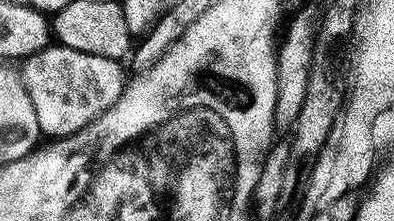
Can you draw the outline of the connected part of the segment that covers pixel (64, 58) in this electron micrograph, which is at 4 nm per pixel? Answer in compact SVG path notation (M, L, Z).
M52 45L53 47L45 47L42 49L34 50L34 53L29 58L24 60L23 65L23 78L27 85L27 91L31 93L31 105L35 105L35 117L39 117L39 129L42 136L48 137L50 140L65 139L68 135L74 135L82 131L87 125L94 123L98 117L109 108L116 99L121 95L125 89L127 82L127 75L121 72L122 64L115 59L108 59L107 57L99 57L95 53L83 53L79 49L71 49L70 47L62 47L60 45Z

